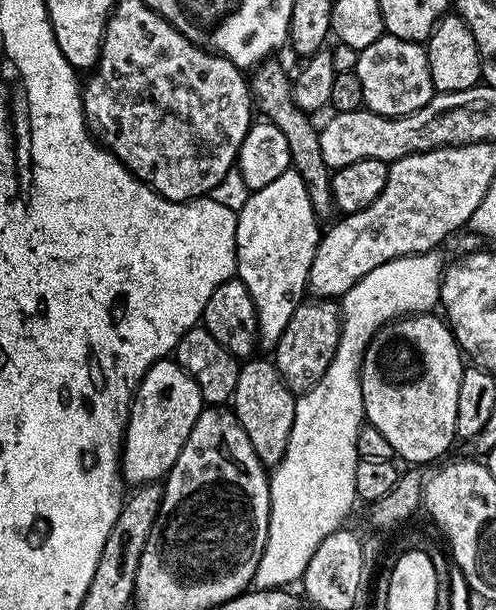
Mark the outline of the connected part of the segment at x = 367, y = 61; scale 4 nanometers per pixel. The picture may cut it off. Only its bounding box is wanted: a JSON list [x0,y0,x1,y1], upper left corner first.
[354,33,436,119]

